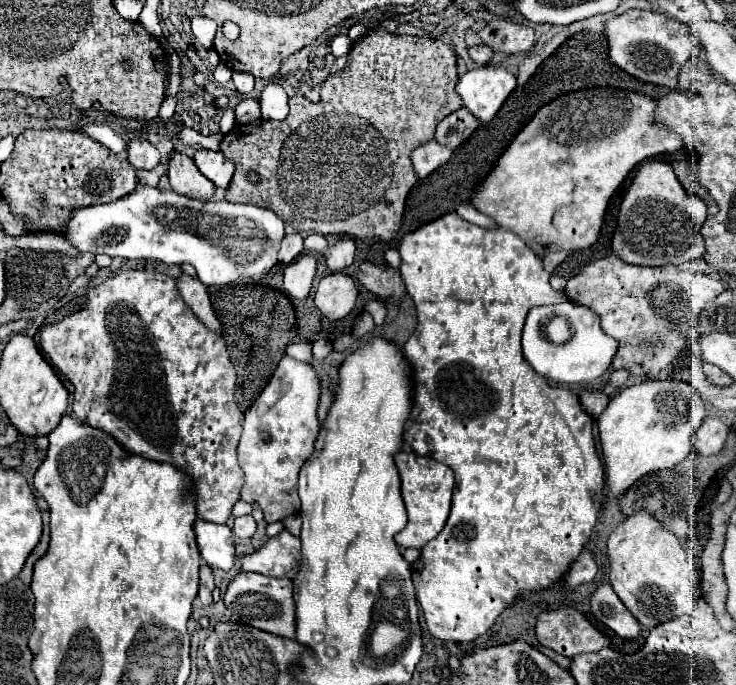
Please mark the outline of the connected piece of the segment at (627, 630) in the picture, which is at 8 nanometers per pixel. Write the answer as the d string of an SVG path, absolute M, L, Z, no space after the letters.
M601 585L593 591L591 613L623 639L635 639L641 633L641 627L635 623L635 617L627 611L627 607L623 607L611 585Z

